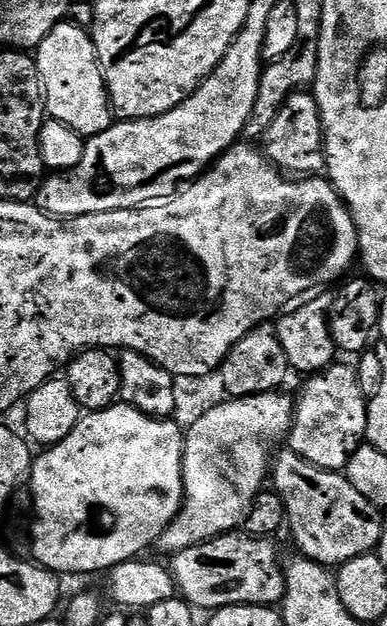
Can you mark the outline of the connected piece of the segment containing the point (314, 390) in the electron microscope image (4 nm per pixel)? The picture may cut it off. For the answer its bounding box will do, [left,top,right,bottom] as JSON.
[287,363,369,470]

